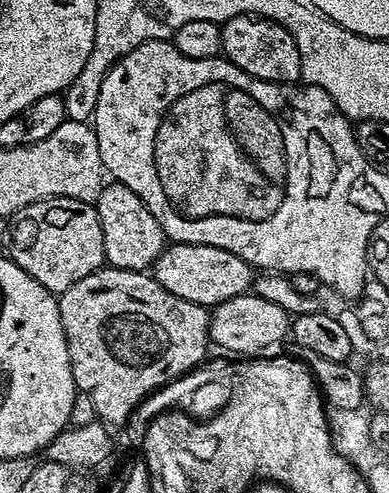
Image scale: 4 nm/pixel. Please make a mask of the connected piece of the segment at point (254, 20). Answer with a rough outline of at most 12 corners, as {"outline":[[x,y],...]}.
{"outline":[[260,16],[225,21],[221,55],[249,76],[302,80],[300,50]]}

